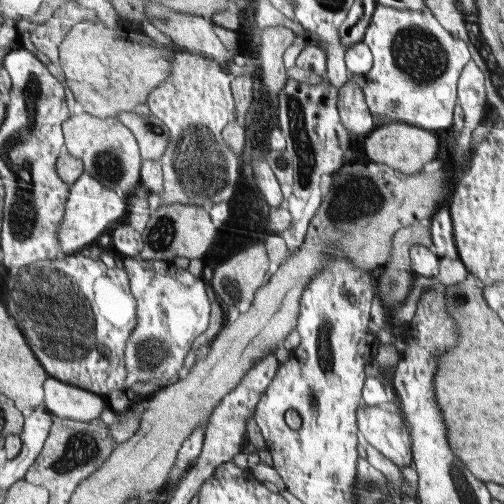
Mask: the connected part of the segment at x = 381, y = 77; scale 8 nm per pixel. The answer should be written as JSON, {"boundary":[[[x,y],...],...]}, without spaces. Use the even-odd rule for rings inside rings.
{"boundary":[[[377,5],[375,12],[372,15],[370,24],[365,30],[364,38],[362,42],[368,45],[368,48],[373,54],[373,66],[370,72],[366,74],[366,80],[368,82],[366,86],[366,98],[370,103],[370,108],[373,110],[373,119],[378,119],[378,124],[388,125],[390,123],[410,123],[429,131],[438,131],[439,129],[450,130],[454,126],[454,114],[456,104],[458,103],[458,82],[459,76],[462,74],[463,69],[471,62],[471,51],[468,48],[467,41],[461,41],[460,37],[452,35],[445,29],[443,25],[439,23],[438,18],[434,16],[428,8],[422,8],[421,10],[400,10],[383,5]]]}

